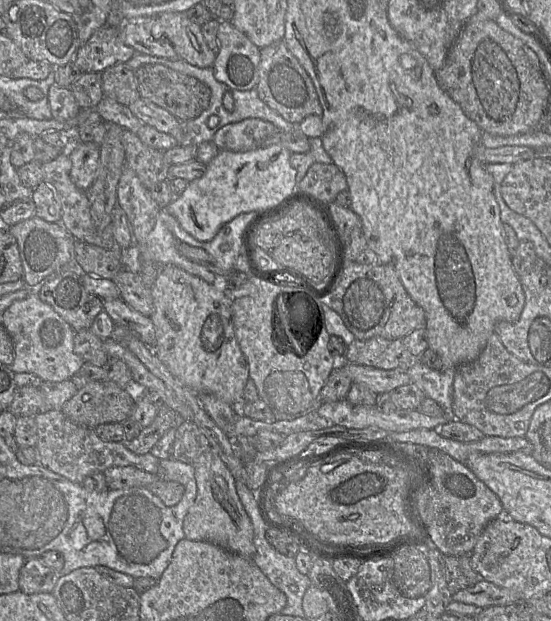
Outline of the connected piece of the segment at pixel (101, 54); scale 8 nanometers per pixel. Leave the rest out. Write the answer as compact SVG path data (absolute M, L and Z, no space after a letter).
M106 25L79 47L71 63L82 73L102 73L118 63L126 63L135 54L136 51L121 40L120 27Z

